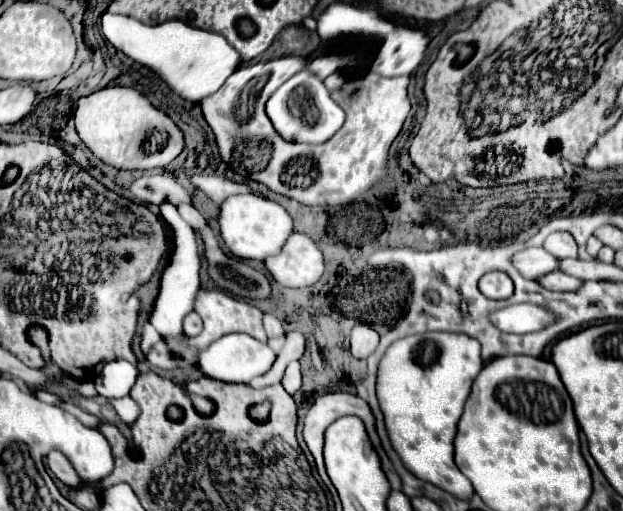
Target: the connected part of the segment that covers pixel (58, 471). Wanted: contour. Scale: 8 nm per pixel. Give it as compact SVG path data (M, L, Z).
M51 451L47 455L47 463L49 469L57 475L57 479L63 481L67 487L77 489L83 485L83 479L79 479L79 473L75 471L75 467L71 467L71 461L61 451Z

